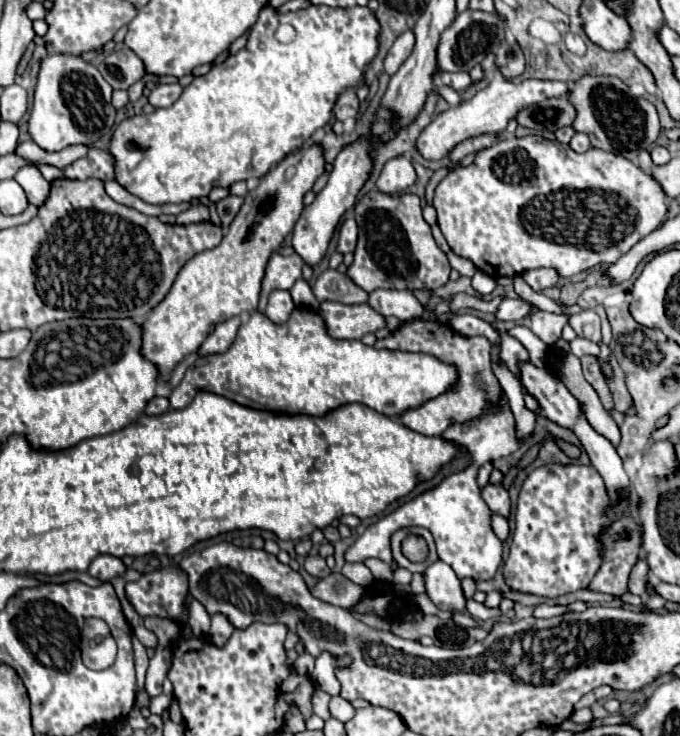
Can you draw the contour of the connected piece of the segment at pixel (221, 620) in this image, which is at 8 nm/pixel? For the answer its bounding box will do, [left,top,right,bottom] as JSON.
[209,613,233,645]

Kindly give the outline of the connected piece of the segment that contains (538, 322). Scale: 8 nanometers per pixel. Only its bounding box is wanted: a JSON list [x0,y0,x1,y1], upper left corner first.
[529,311,567,345]

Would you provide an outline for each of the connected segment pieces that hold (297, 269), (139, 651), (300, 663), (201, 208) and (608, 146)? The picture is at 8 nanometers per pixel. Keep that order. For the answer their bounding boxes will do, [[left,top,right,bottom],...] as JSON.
[[259,251,303,311],[132,634,149,695],[293,651,313,675],[177,205,209,225],[569,75,659,161]]

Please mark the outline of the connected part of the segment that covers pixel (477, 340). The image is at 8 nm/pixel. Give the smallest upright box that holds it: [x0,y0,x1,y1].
[375,319,501,437]

